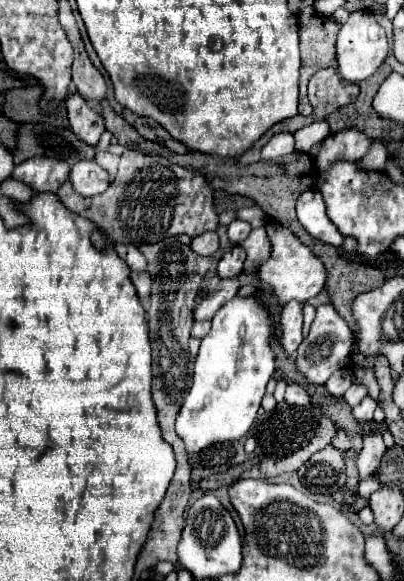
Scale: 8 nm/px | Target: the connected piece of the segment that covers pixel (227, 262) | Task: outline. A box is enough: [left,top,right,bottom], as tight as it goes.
[218,248,244,278]

